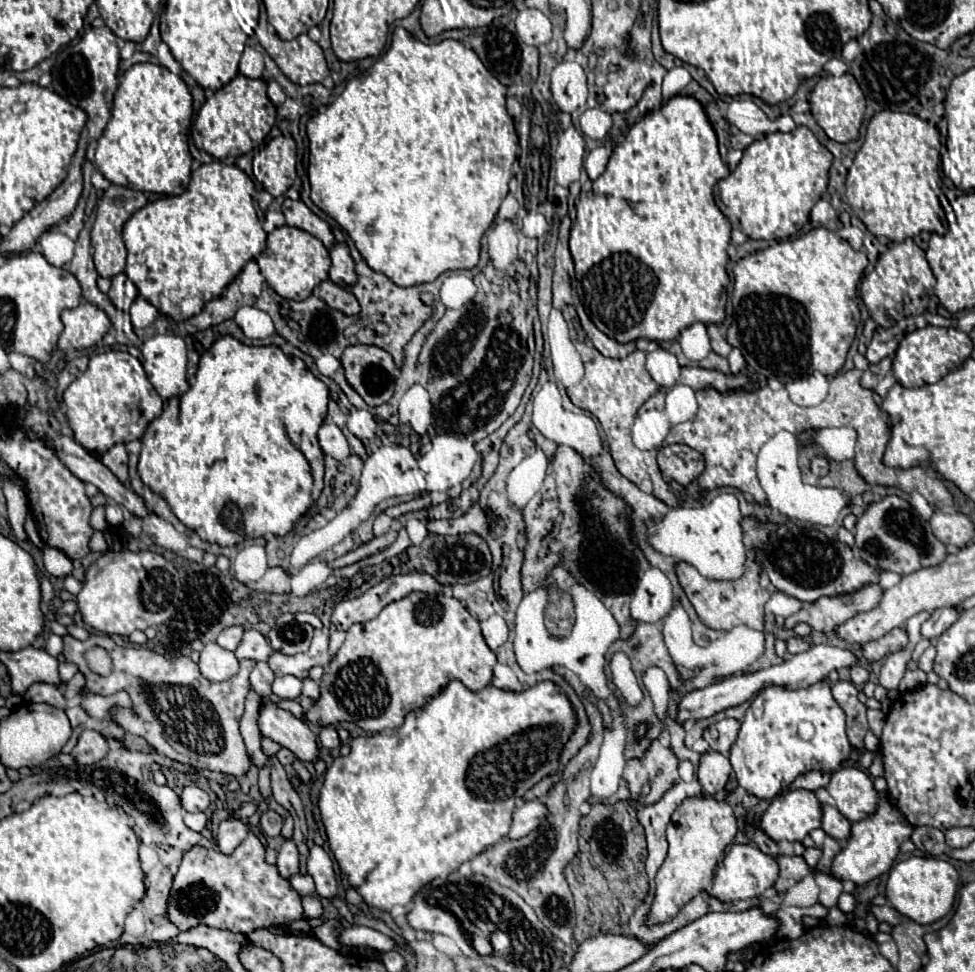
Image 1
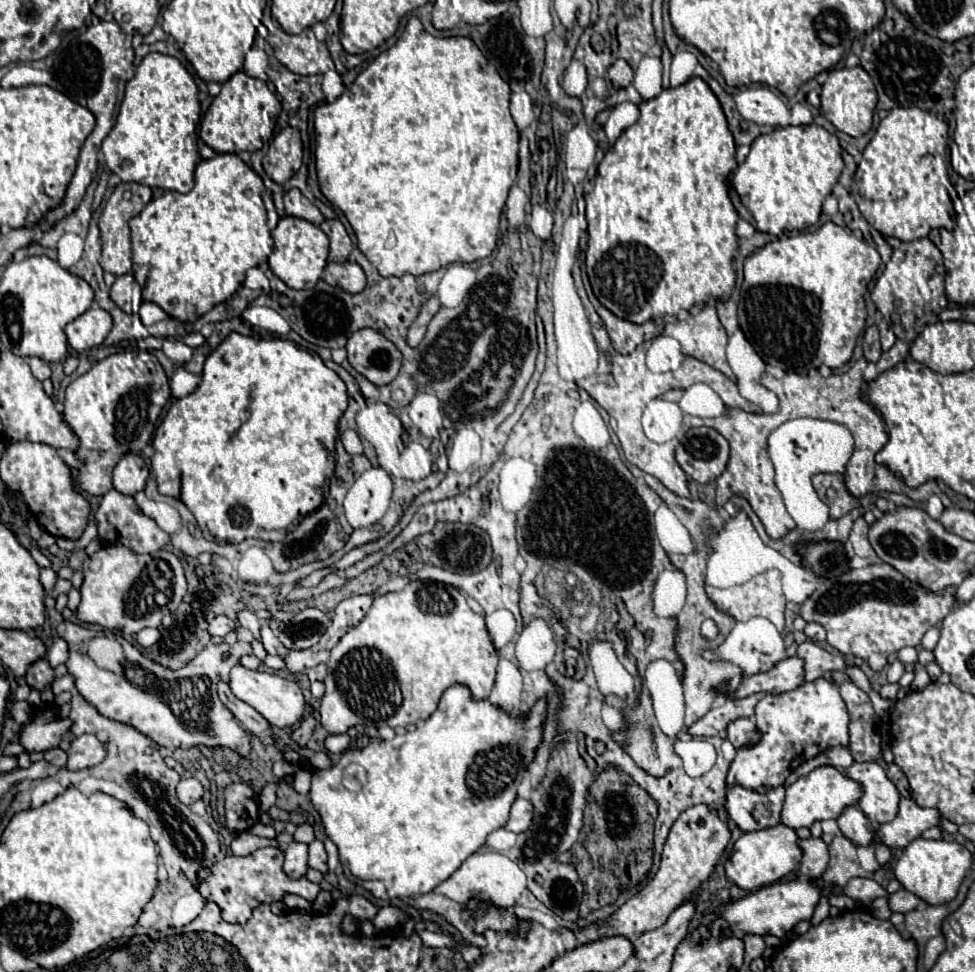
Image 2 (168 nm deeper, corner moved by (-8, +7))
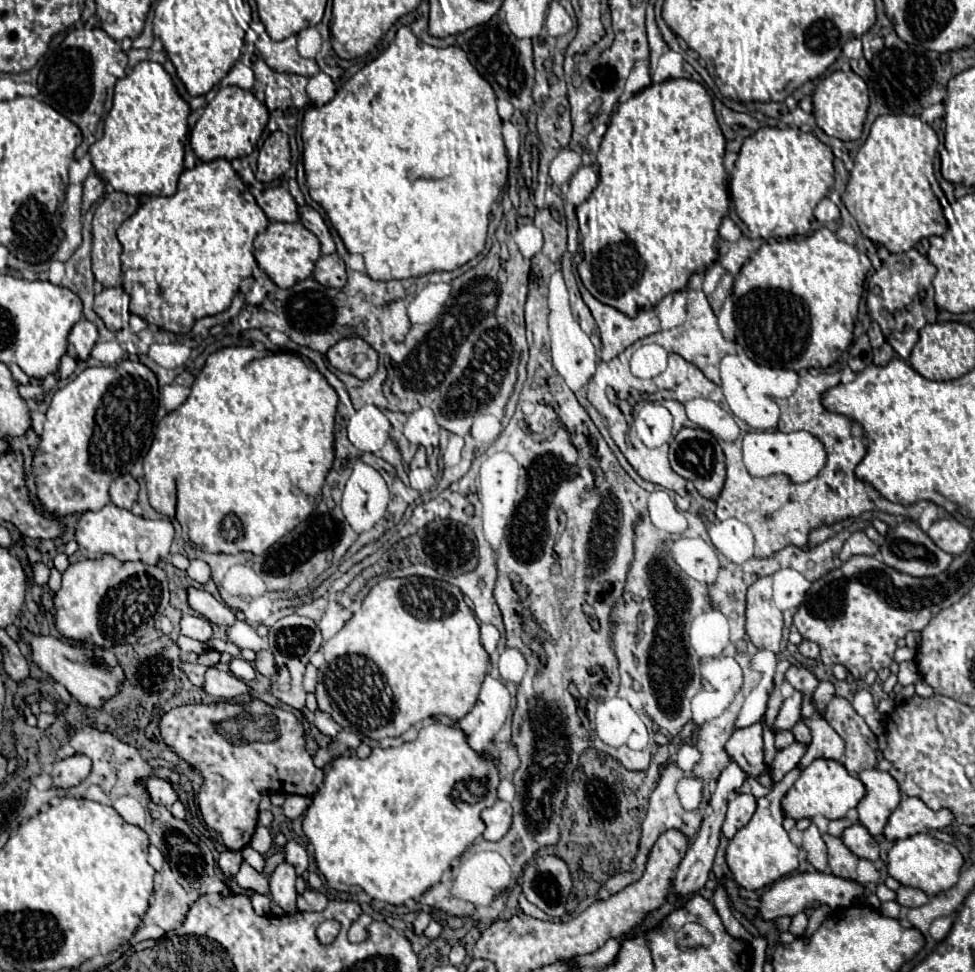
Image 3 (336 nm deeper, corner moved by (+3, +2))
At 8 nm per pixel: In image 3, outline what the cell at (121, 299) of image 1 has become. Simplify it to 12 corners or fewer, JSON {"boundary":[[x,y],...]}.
{"boundary":[[121,287],[95,295],[93,311],[111,331],[129,324],[130,297]]}

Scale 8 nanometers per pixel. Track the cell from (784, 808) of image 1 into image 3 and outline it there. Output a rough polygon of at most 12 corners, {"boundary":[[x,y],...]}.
{"boundary":[[815,759],[781,805],[793,819],[843,819],[865,785],[843,763]]}

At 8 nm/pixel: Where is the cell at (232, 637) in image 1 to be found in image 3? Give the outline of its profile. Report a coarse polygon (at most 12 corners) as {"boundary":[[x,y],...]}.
{"boundary":[[185,615],[181,633],[197,641],[211,639],[211,623],[205,617]]}

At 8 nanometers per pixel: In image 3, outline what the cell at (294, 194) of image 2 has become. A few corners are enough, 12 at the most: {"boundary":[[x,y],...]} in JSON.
{"boundary":[[269,187],[257,205],[269,221],[297,221],[285,187]]}

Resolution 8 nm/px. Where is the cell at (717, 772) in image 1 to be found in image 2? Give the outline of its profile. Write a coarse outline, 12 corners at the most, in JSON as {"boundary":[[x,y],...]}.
{"boundary":[[726,786],[726,810],[744,832],[780,824],[784,786],[758,794]]}

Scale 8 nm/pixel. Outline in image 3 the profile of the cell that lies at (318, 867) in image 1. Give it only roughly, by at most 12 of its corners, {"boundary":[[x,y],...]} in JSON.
{"boundary":[[295,841],[285,845],[285,861],[303,875],[309,865],[307,851]]}

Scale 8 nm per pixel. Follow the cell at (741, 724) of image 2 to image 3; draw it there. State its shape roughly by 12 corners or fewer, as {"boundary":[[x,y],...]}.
{"boundary":[[763,725],[737,729],[725,745],[751,777],[767,771]]}

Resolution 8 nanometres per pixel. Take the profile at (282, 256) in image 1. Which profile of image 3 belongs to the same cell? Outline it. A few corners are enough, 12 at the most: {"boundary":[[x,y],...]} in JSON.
{"boundary":[[271,223],[255,259],[279,287],[311,277],[321,257],[301,223]]}

